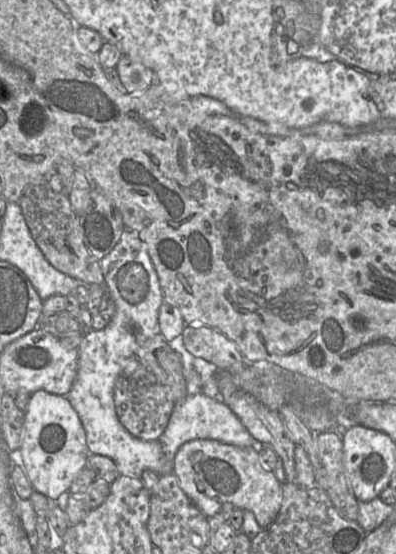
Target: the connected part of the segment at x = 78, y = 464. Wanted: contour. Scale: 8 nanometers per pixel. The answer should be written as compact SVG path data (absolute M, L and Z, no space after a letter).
M44 390L31 394L24 412L19 452L22 467L33 490L43 494L50 501L55 501L69 490L72 480L86 467L90 454L83 425L66 396Z

